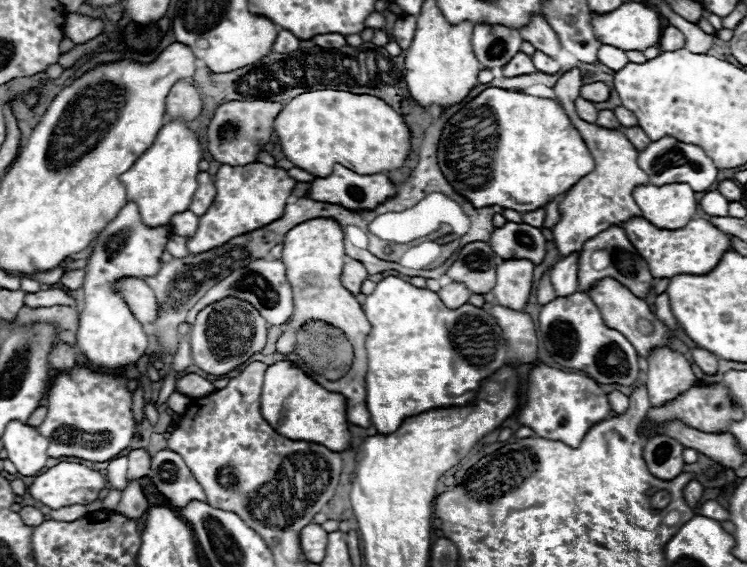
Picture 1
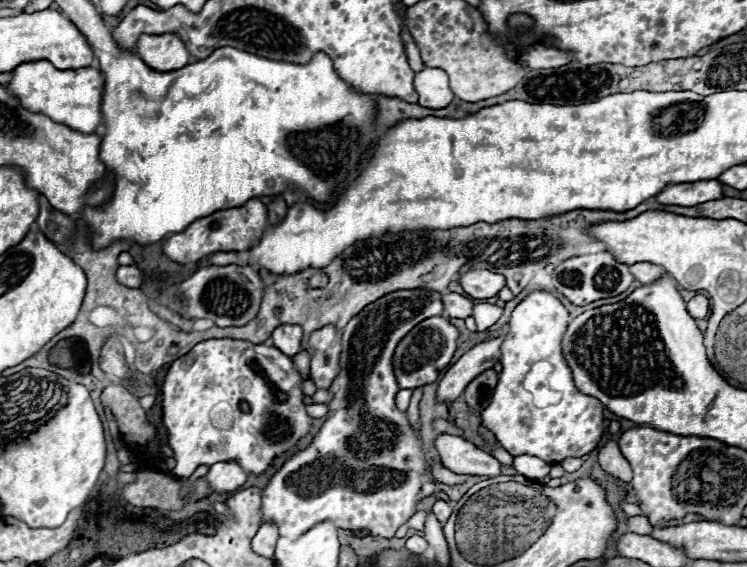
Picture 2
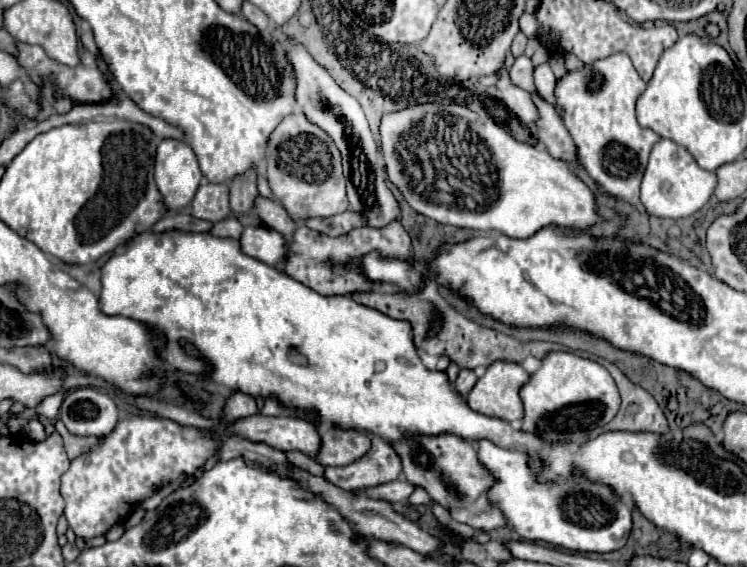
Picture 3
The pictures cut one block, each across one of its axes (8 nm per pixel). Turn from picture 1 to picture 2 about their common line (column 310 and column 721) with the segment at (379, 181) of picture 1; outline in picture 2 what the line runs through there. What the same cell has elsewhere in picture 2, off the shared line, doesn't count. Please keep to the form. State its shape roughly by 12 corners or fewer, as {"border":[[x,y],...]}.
{"border":[[720,180],[666,186],[660,204],[698,206],[724,198]]}

